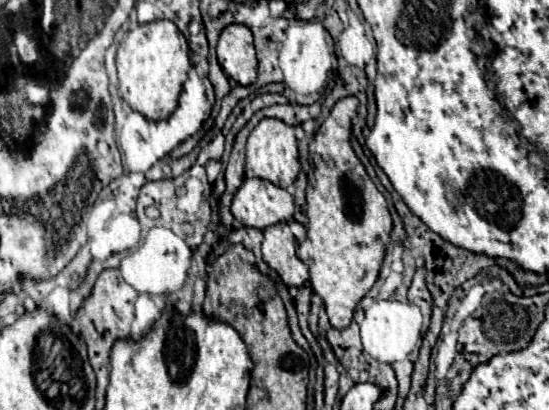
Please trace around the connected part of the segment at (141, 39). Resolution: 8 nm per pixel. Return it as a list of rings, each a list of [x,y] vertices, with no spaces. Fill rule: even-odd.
[[[153,20],[127,32],[125,44],[117,48],[117,74],[121,98],[149,120],[163,120],[175,110],[187,72],[191,70],[189,46],[171,20]]]

